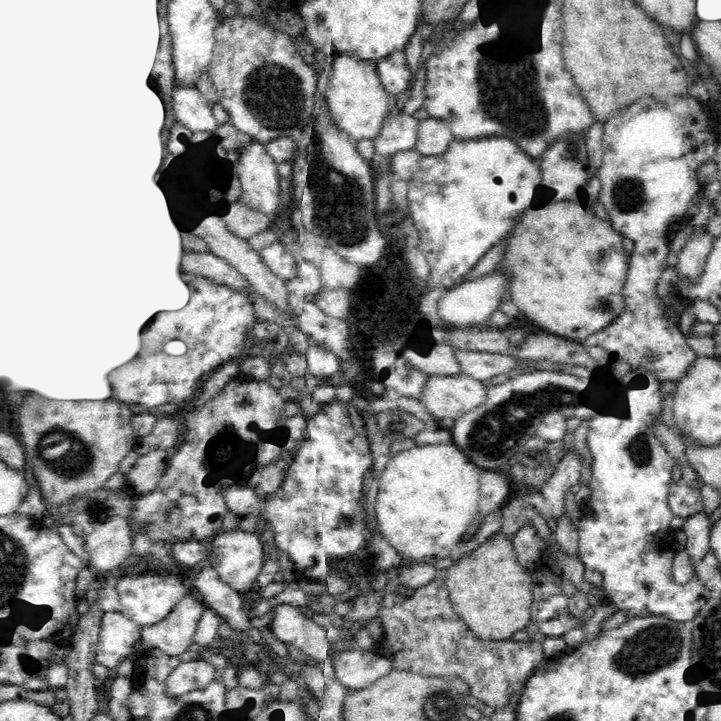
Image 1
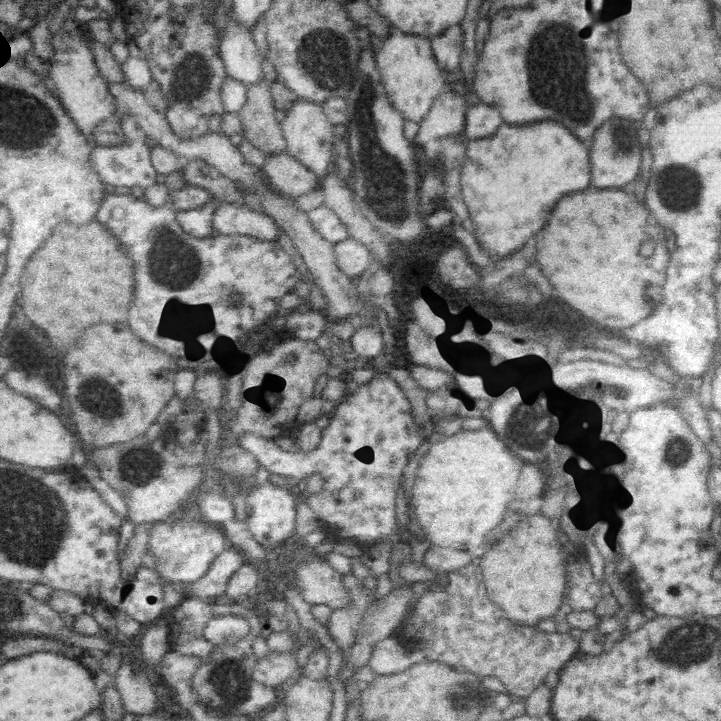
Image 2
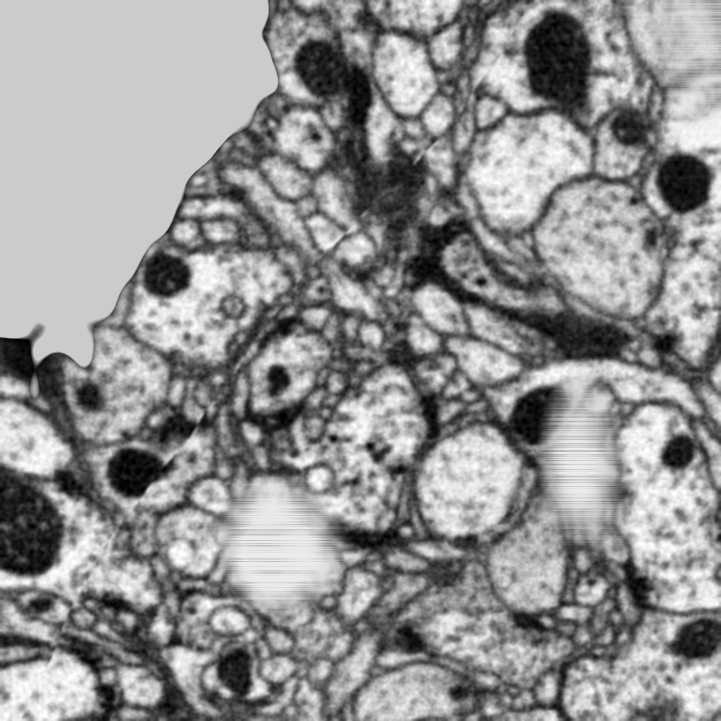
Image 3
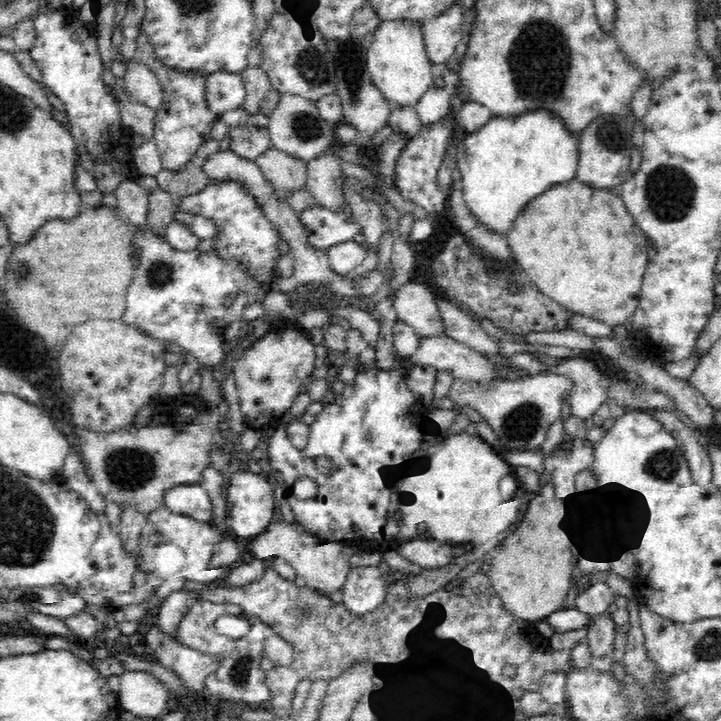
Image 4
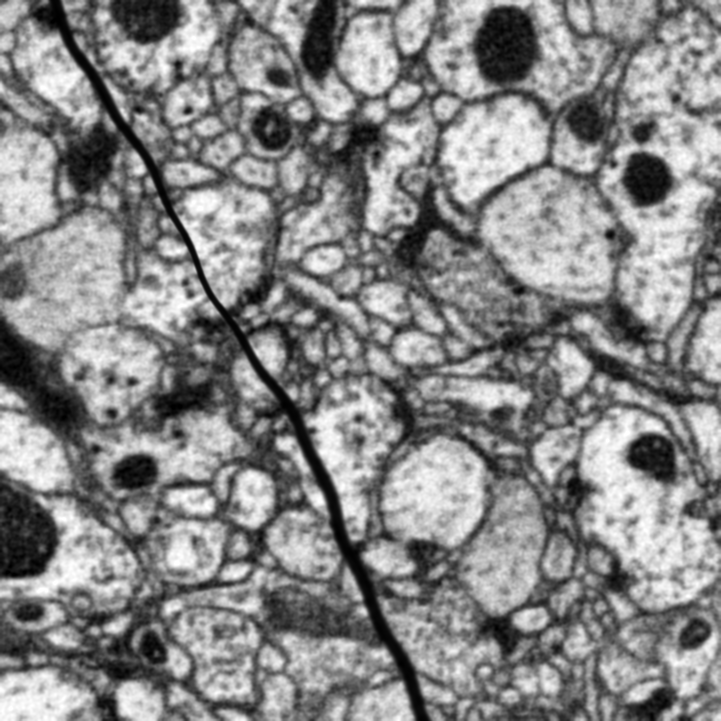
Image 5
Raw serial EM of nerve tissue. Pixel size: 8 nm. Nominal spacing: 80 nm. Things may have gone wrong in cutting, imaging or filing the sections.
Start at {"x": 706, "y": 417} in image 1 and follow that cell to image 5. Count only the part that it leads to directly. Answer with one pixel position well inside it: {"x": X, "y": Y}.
{"x": 715, "y": 355}

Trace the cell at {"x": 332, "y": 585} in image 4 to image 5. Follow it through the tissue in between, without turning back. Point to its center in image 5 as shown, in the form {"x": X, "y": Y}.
{"x": 308, "y": 547}

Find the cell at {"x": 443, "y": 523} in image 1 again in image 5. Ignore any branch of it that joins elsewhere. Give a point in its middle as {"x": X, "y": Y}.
{"x": 435, "y": 496}

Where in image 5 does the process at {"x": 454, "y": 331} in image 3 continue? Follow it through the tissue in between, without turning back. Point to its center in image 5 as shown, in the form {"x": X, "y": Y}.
{"x": 388, "y": 301}

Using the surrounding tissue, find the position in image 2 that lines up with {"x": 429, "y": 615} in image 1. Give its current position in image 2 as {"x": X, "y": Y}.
{"x": 464, "y": 601}

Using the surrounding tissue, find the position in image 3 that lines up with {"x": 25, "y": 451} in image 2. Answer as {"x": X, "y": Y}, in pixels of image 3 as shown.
{"x": 20, "y": 458}

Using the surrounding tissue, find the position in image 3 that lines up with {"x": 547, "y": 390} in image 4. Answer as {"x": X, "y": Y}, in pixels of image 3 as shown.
{"x": 561, "y": 381}

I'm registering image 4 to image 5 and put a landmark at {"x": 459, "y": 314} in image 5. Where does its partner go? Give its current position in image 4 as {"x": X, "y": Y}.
{"x": 481, "y": 319}

